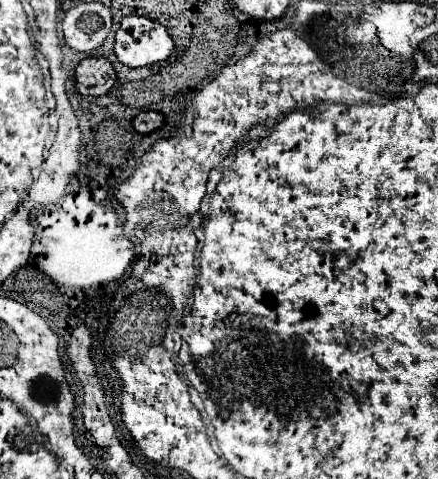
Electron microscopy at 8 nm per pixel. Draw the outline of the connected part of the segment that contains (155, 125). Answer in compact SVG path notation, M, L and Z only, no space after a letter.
M145 111L133 119L133 127L139 133L153 133L155 129L161 129L163 125L165 125L165 115L159 111Z

